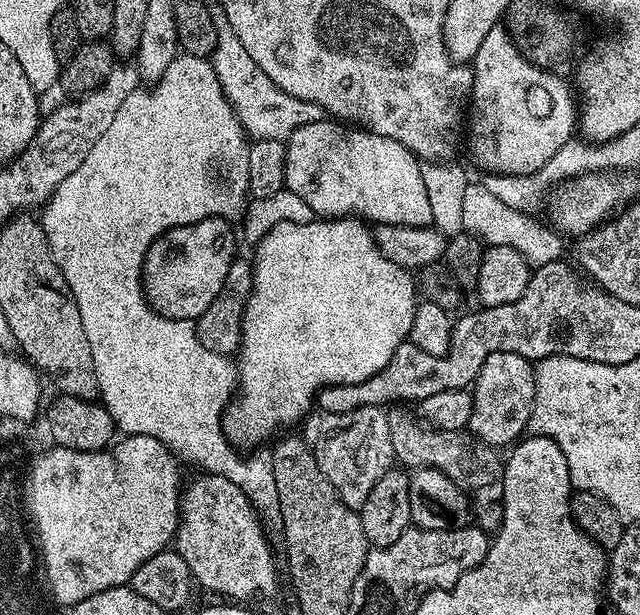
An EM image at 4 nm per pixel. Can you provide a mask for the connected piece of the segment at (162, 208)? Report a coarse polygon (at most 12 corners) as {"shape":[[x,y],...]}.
{"shape":[[180,53],[41,210],[124,435],[279,518],[224,430],[239,371],[143,297],[166,230],[230,215],[248,135]]}

